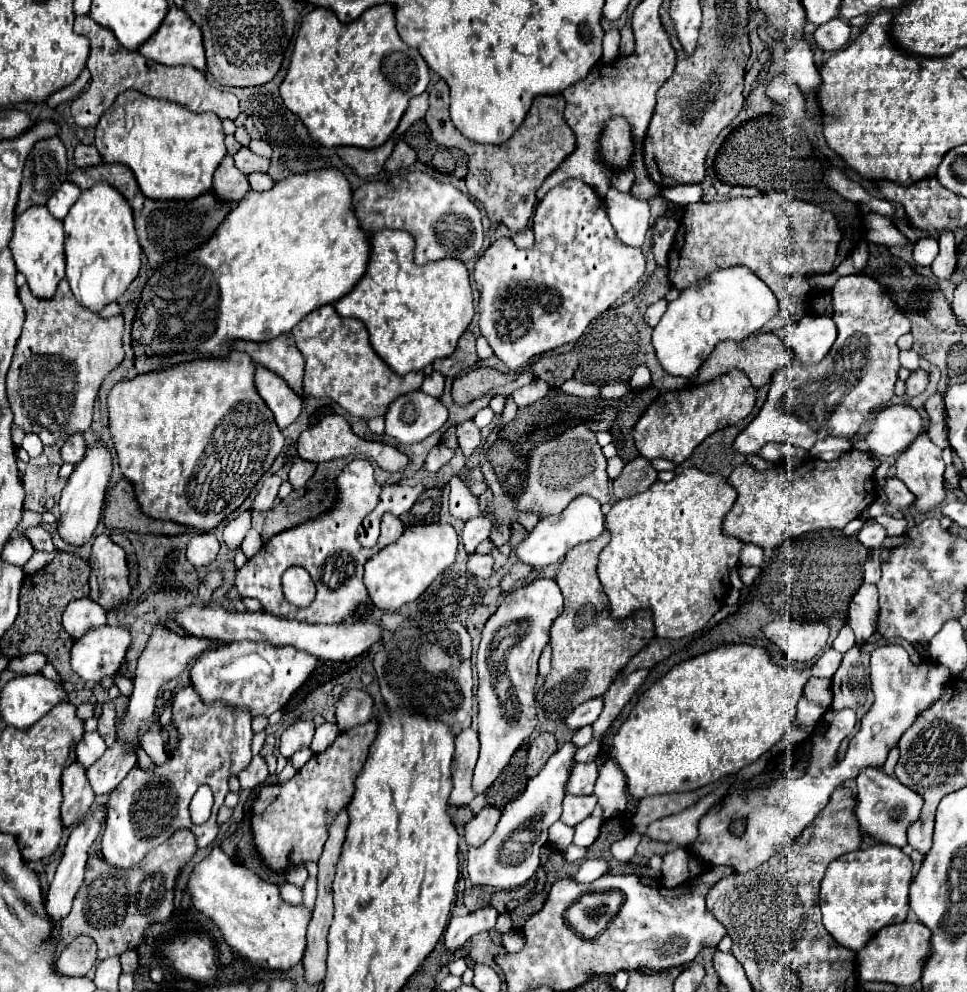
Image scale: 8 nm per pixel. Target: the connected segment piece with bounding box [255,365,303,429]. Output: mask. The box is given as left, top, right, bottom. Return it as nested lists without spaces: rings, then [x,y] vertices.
[[[259,365],[255,371],[255,385],[267,407],[273,411],[279,429],[289,427],[299,417],[303,409],[303,397],[295,393],[279,375]]]

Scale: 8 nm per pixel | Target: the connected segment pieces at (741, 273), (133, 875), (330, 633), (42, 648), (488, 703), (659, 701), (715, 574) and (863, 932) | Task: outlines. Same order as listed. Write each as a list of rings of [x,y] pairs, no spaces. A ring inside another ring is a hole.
[[[731,267],[687,287],[669,303],[661,321],[653,329],[653,347],[659,363],[671,375],[691,379],[701,363],[721,341],[743,341],[761,331],[779,313],[777,297],[747,267]]]
[[[177,829],[165,843],[149,851],[139,865],[127,871],[111,867],[103,857],[89,857],[85,865],[85,881],[75,895],[73,909],[61,921],[61,939],[71,943],[79,935],[93,937],[99,947],[99,961],[137,949],[145,941],[145,933],[153,923],[165,923],[171,917],[175,877],[195,851],[195,835],[189,829]]]
[[[187,607],[181,613],[177,613],[177,623],[183,627],[187,635],[197,637],[211,637],[223,643],[233,641],[265,641],[273,647],[295,647],[299,651],[305,651],[321,661],[351,661],[363,651],[367,651],[373,643],[381,639],[381,629],[367,621],[355,621],[355,623],[339,623],[339,625],[309,625],[299,621],[289,621],[281,617],[273,617],[265,611],[257,613],[237,613],[227,611],[221,607]]]
[[[57,551],[55,559],[43,567],[41,571],[27,575],[21,587],[21,599],[19,599],[19,615],[15,619],[15,625],[3,635],[1,639],[1,653],[9,659],[23,657],[29,653],[45,653],[51,665],[57,669],[57,673],[69,681],[75,683],[79,677],[73,673],[69,665],[69,655],[75,639],[63,629],[61,615],[67,607],[67,603],[89,597],[89,573],[91,567],[85,559],[81,559],[73,551]]]
[[[535,579],[511,591],[497,613],[485,623],[477,651],[477,701],[479,701],[479,761],[473,771],[473,791],[483,795],[499,777],[511,755],[535,731],[537,715],[533,687],[537,683],[537,659],[549,643],[549,629],[563,609],[563,593],[555,579]]]
[[[721,645],[709,653],[677,663],[667,675],[655,681],[637,701],[625,723],[615,731],[605,731],[611,739],[611,757],[627,775],[629,793],[637,799],[649,795],[695,791],[715,783],[719,777],[733,775],[745,765],[767,753],[783,733],[793,725],[797,701],[809,677],[831,679],[841,663],[841,653],[827,649],[811,669],[783,669],[773,665],[763,647],[753,645]]]
[[[687,467],[683,469],[683,473],[679,473],[675,479],[671,479],[669,483],[661,483],[661,481],[655,481],[647,491],[639,493],[639,495],[633,495],[633,497],[627,497],[627,499],[621,499],[617,501],[611,511],[607,513],[605,521],[607,521],[607,527],[611,531],[611,541],[605,545],[605,549],[599,553],[599,565],[597,565],[597,573],[599,573],[599,579],[601,579],[601,585],[609,597],[609,603],[611,603],[611,613],[617,617],[617,619],[623,619],[627,617],[631,611],[637,611],[637,609],[651,609],[653,611],[653,619],[655,619],[655,633],[657,637],[667,637],[667,639],[679,639],[679,637],[687,637],[687,635],[693,635],[697,631],[701,631],[707,621],[719,611],[719,607],[723,605],[721,601],[725,599],[727,591],[729,591],[729,573],[739,567],[739,553],[741,553],[741,547],[745,545],[741,539],[737,537],[731,537],[731,535],[725,535],[723,533],[723,521],[725,521],[725,515],[729,513],[729,509],[733,507],[737,499],[737,491],[735,487],[721,475],[705,475],[703,471],[697,471],[695,467]]]
[[[879,843],[869,849],[851,851],[835,859],[821,881],[823,925],[833,939],[859,951],[885,925],[903,923],[909,911],[909,883],[913,881],[911,859],[893,845]]]

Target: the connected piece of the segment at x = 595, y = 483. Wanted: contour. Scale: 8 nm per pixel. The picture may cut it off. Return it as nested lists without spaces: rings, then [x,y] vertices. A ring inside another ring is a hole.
[[[585,425],[571,427],[559,437],[547,439],[527,451],[525,455],[527,481],[521,493],[513,497],[517,511],[533,513],[537,517],[547,517],[553,513],[561,513],[569,505],[569,501],[573,501],[579,495],[589,495],[595,497],[599,503],[607,503],[609,477],[605,469],[607,469],[607,459],[601,451],[601,445],[595,439],[595,433]]]

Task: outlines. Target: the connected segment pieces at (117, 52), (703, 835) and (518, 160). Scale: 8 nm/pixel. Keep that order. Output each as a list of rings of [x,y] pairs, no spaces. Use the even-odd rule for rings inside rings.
[[[77,15],[75,17],[75,31],[89,37],[89,41],[91,41],[91,55],[87,61],[91,81],[89,81],[87,89],[71,105],[73,119],[79,127],[95,127],[99,123],[101,115],[113,105],[117,93],[127,91],[127,89],[141,91],[143,95],[149,95],[155,99],[177,101],[195,113],[211,111],[219,119],[235,119],[241,113],[239,99],[233,93],[225,93],[225,91],[213,87],[207,81],[203,71],[197,71],[193,67],[183,67],[183,65],[181,67],[167,67],[167,65],[145,59],[137,51],[125,51],[117,43],[115,35],[109,29],[103,29],[101,25],[93,23],[93,19],[89,15]]]
[[[889,643],[877,647],[871,655],[871,689],[875,693],[875,701],[869,713],[861,719],[859,733],[849,741],[847,755],[839,759],[837,749],[839,743],[855,727],[855,711],[829,709],[813,733],[813,751],[807,773],[795,781],[779,779],[771,787],[761,791],[733,793],[723,801],[721,807],[709,809],[707,815],[703,815],[703,819],[699,821],[701,833],[697,837],[697,843],[691,845],[691,853],[707,865],[731,865],[741,873],[765,863],[781,847],[791,845],[799,837],[799,833],[817,817],[817,813],[827,805],[831,793],[843,781],[855,779],[863,767],[881,767],[887,759],[887,753],[897,745],[899,737],[909,729],[915,717],[943,695],[947,681],[949,669],[945,665],[933,661],[913,665],[907,651],[901,645]],[[735,817],[747,819],[747,829],[741,837],[729,833],[729,823]]]
[[[441,79],[429,91],[429,109],[425,121],[433,133],[433,139],[445,147],[459,147],[469,157],[469,171],[465,175],[465,185],[469,193],[481,201],[491,221],[505,223],[511,231],[521,231],[527,227],[527,221],[537,203],[535,193],[545,181],[545,177],[557,169],[565,157],[575,149],[575,137],[571,127],[563,117],[563,95],[541,95],[535,97],[533,107],[525,115],[517,135],[513,135],[503,145],[475,145],[463,137],[451,123],[449,117],[449,87]]]

